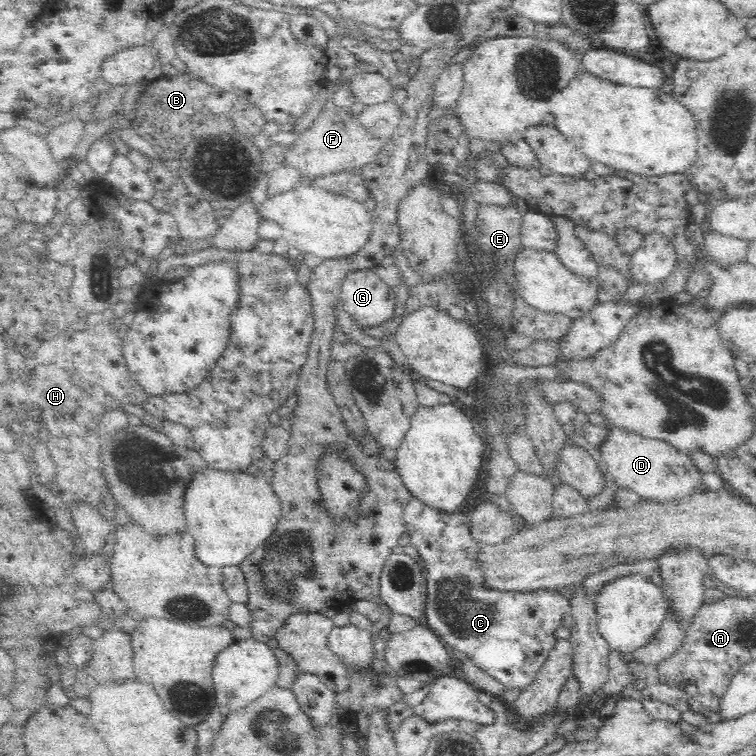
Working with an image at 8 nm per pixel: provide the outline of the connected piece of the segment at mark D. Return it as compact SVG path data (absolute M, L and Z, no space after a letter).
M609 429L604 445L598 448L601 464L614 478L614 484L637 494L637 499L666 502L703 492L702 475L692 457L662 440L651 440L624 430Z

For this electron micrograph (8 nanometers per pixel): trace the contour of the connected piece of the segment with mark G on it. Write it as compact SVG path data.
M372 268L352 272L340 285L341 312L362 327L384 324L396 312L397 295Z

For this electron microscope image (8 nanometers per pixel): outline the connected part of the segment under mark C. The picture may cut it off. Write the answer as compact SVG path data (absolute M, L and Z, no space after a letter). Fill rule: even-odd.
M412 497L404 504L401 517L405 532L410 536L410 545L418 550L427 580L423 623L432 629L450 650L464 653L470 669L480 668L504 684L505 688L518 688L522 691L536 678L558 639L554 633L561 626L563 614L570 610L569 598L573 595L573 585L561 590L538 589L530 592L488 590L483 586L484 577L475 560L477 550L483 543L472 538L468 515L462 511L448 514L430 508L420 499Z

